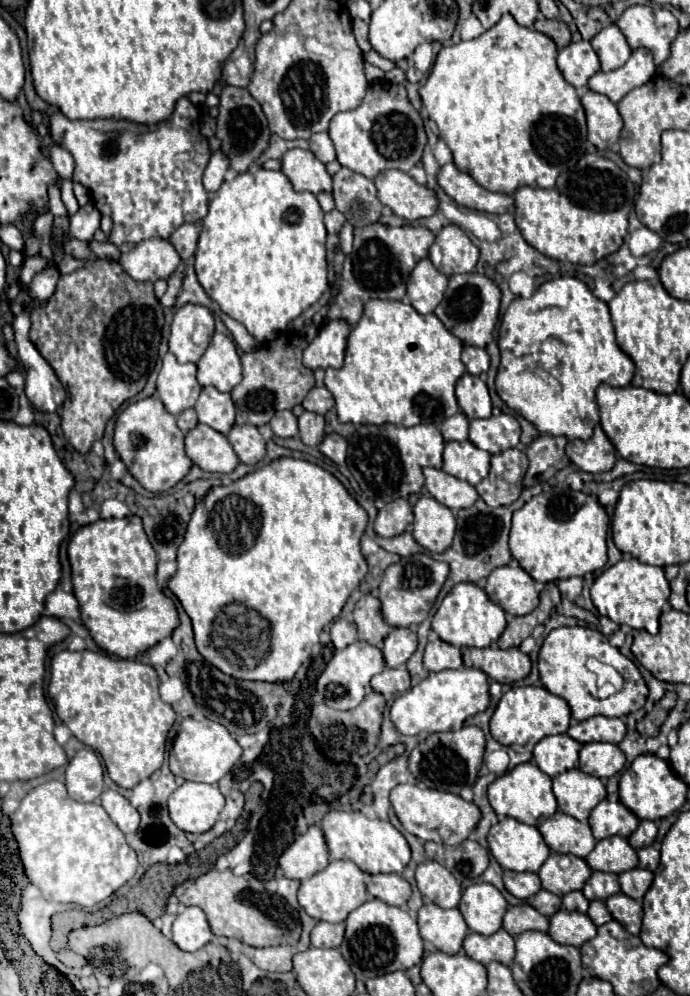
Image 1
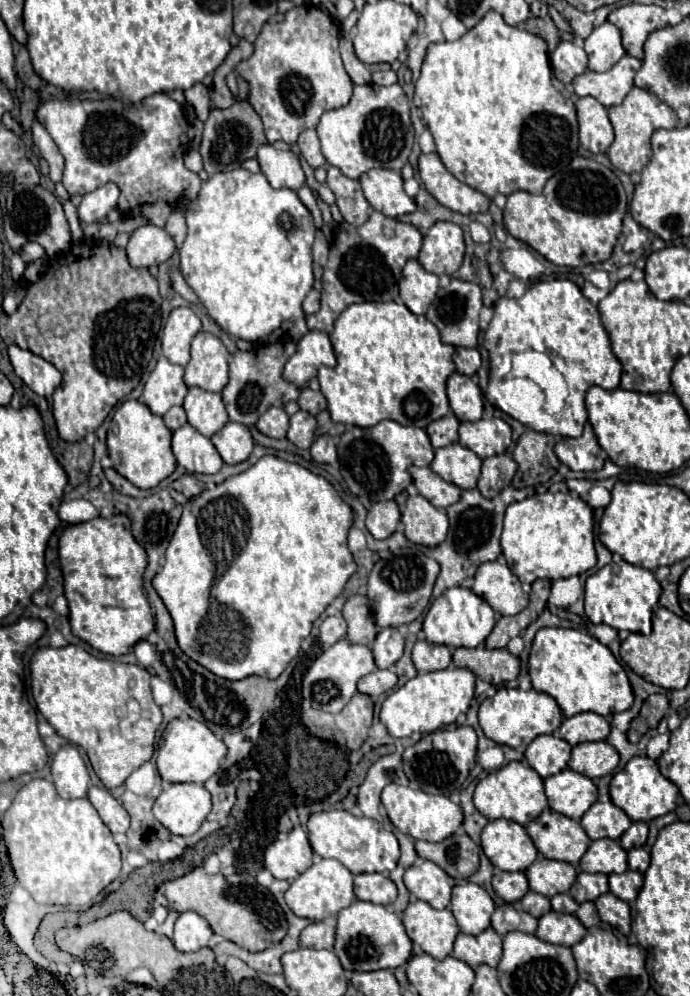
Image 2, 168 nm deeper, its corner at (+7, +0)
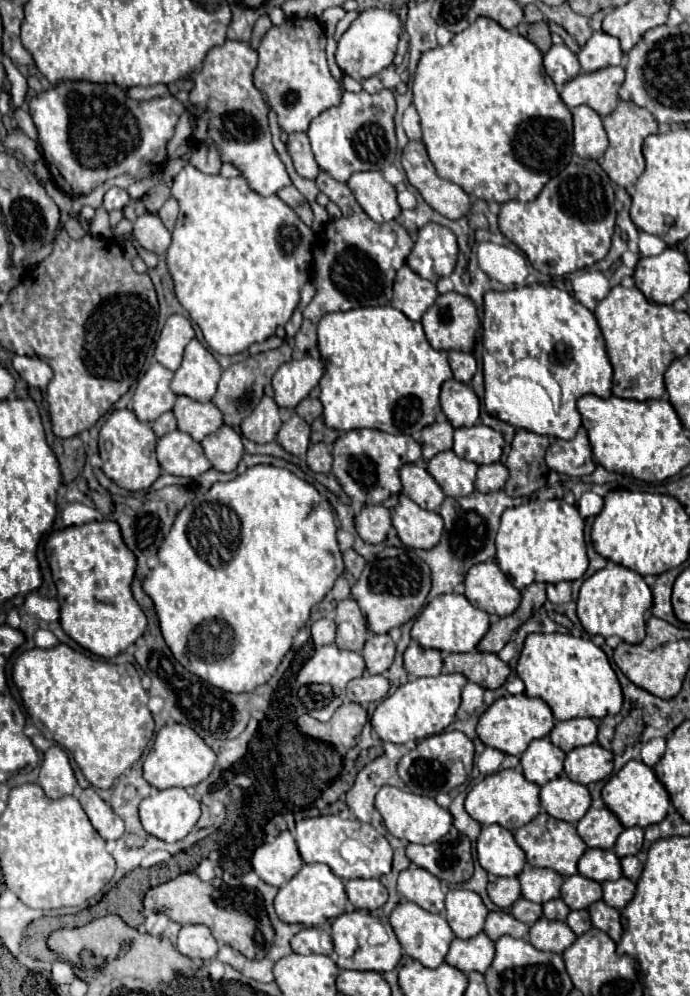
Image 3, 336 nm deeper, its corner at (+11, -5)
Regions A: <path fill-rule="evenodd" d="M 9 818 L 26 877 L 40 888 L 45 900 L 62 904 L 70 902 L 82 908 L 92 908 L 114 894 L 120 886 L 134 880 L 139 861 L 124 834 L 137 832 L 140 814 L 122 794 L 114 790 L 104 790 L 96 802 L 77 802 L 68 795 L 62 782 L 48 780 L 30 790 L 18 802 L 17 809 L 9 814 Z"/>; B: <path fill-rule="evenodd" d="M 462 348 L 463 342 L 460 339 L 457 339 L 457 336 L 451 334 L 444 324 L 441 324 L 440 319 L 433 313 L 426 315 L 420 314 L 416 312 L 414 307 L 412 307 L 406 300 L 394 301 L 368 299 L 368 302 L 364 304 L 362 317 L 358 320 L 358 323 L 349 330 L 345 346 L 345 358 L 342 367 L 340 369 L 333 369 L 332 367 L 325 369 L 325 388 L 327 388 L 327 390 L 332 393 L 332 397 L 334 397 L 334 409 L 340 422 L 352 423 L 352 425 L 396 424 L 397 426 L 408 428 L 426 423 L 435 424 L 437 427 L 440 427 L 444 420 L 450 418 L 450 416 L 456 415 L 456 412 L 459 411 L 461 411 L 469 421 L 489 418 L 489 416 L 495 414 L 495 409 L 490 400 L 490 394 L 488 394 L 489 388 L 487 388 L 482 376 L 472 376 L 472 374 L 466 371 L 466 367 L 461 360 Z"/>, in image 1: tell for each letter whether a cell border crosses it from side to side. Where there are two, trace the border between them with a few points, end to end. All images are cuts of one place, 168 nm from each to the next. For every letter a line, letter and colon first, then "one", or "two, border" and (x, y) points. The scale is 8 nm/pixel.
A: two, border (100, 798), (103, 810), (123, 834)
B: two, border (467, 371), (457, 380), (454, 387), (454, 395), (459, 410)

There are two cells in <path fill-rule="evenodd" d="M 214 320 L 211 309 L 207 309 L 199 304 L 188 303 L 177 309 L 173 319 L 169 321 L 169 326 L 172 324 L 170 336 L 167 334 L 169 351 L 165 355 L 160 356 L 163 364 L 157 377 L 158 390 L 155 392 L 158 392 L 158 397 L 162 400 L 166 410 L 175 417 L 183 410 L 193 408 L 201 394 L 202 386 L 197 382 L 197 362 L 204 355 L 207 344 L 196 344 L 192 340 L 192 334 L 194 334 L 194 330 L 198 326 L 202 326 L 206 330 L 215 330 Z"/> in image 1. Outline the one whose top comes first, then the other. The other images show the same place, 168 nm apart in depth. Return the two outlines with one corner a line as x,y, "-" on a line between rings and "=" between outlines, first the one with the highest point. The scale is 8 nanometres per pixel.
188,303
175,311
173,319
169,321
169,326
172,324
172,332
170,332
170,336
167,334
167,343
169,351
178,362
197,363
200,360
207,344
196,344
192,340
192,334
198,326
202,326
206,330
215,330
214,320
211,309
199,304
=
170,351
160,356
163,362
158,374
158,397
170,414
176,417
183,410
193,408
202,386
197,382
197,363
178,362

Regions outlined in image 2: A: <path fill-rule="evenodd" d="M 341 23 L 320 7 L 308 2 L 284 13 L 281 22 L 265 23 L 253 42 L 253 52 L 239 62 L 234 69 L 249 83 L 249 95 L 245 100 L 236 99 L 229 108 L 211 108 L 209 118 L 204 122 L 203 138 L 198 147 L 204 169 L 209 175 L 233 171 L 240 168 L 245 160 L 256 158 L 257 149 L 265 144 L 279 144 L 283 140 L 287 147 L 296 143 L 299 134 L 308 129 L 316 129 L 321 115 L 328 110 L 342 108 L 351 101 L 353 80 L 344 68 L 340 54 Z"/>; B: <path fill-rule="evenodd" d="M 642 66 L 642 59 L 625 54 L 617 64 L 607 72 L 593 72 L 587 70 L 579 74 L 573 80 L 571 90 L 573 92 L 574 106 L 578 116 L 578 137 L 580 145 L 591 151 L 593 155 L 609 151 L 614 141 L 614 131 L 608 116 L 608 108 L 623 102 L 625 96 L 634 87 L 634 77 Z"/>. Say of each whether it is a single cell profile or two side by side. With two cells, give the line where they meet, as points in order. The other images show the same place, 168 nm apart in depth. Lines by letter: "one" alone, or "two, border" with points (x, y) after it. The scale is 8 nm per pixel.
A: two, border (247, 98), (260, 118), (264, 128), (264, 136), (270, 143)
B: two, border (573, 96), (591, 95), (607, 109)

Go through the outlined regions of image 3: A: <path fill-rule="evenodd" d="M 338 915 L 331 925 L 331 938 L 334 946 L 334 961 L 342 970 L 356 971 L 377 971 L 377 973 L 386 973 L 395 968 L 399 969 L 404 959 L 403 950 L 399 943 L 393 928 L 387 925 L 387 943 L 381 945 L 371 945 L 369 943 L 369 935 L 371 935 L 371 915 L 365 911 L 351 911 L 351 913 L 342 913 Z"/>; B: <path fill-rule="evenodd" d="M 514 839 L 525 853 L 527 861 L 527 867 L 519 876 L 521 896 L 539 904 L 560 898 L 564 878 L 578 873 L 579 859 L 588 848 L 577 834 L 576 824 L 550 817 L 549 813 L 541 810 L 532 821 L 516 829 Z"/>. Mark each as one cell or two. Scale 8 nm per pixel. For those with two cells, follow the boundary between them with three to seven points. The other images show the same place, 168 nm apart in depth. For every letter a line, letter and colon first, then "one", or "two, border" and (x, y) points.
A: one
B: two, border (527, 866), (551, 868), (563, 878)

